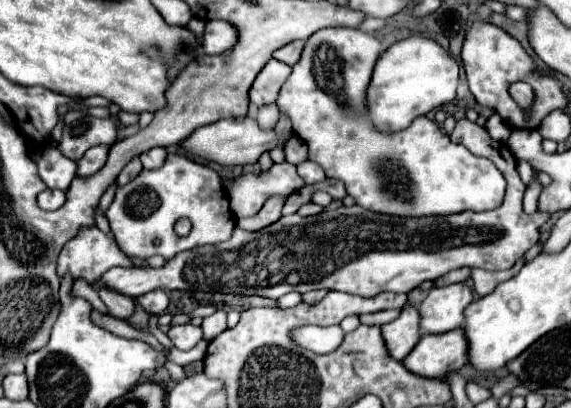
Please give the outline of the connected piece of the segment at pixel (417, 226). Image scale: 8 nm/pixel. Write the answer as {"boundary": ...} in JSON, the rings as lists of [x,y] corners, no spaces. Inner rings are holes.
{"boundary":[[[468,119],[456,121],[454,133],[450,135],[452,143],[464,145],[470,153],[478,157],[490,159],[502,171],[504,179],[508,181],[504,203],[492,211],[462,211],[454,215],[440,215],[440,217],[394,217],[394,215],[378,215],[374,211],[366,211],[358,205],[354,207],[338,207],[338,209],[324,209],[320,215],[314,217],[300,217],[290,215],[282,217],[270,227],[264,227],[256,233],[234,229],[232,237],[218,245],[196,247],[190,251],[178,253],[160,269],[144,269],[144,267],[114,267],[106,271],[98,281],[94,281],[94,289],[106,287],[120,295],[136,299],[154,289],[188,289],[188,291],[224,291],[224,293],[238,293],[238,295],[262,295],[270,299],[280,299],[290,291],[308,293],[312,289],[334,289],[344,293],[354,293],[360,297],[374,297],[382,291],[394,293],[408,293],[416,289],[424,281],[434,281],[444,273],[460,267],[480,267],[486,271],[502,271],[510,269],[532,245],[540,239],[540,225],[548,221],[548,213],[536,211],[534,215],[526,215],[522,209],[524,197],[524,183],[516,171],[516,159],[512,151],[500,143],[492,145],[492,137],[488,131]]]}

